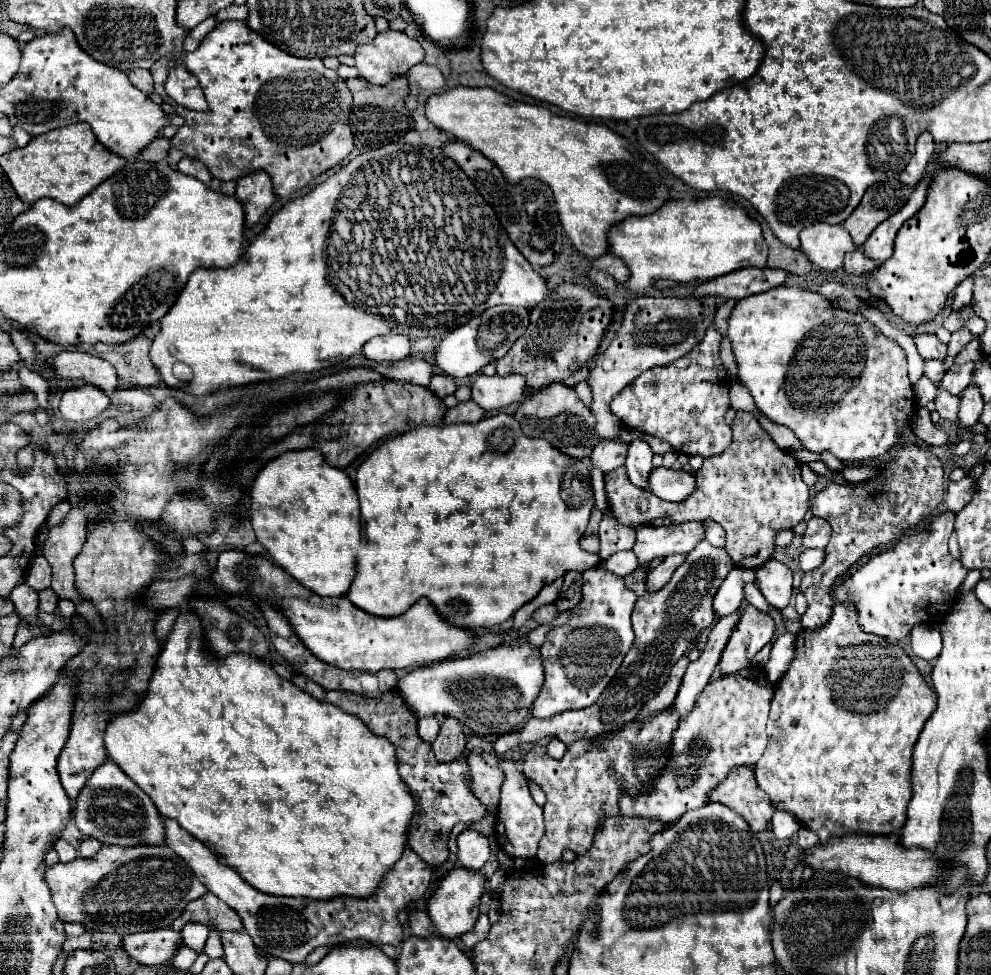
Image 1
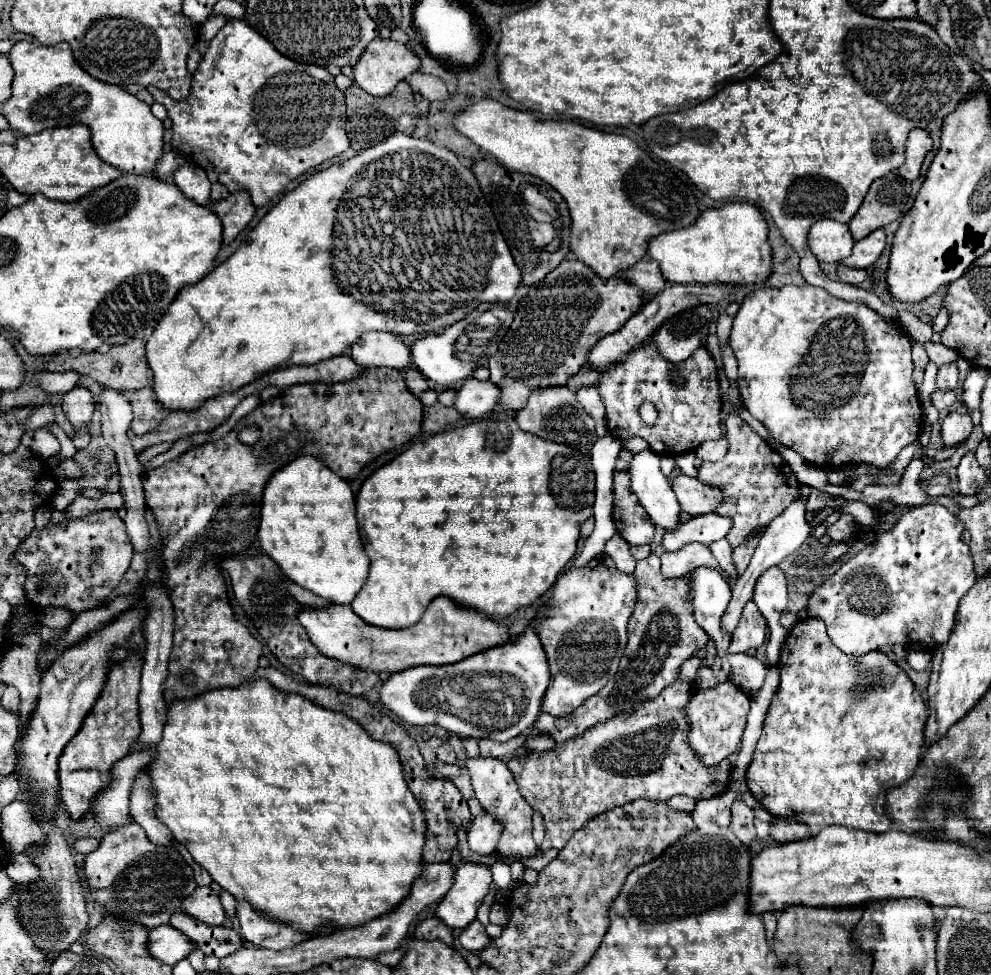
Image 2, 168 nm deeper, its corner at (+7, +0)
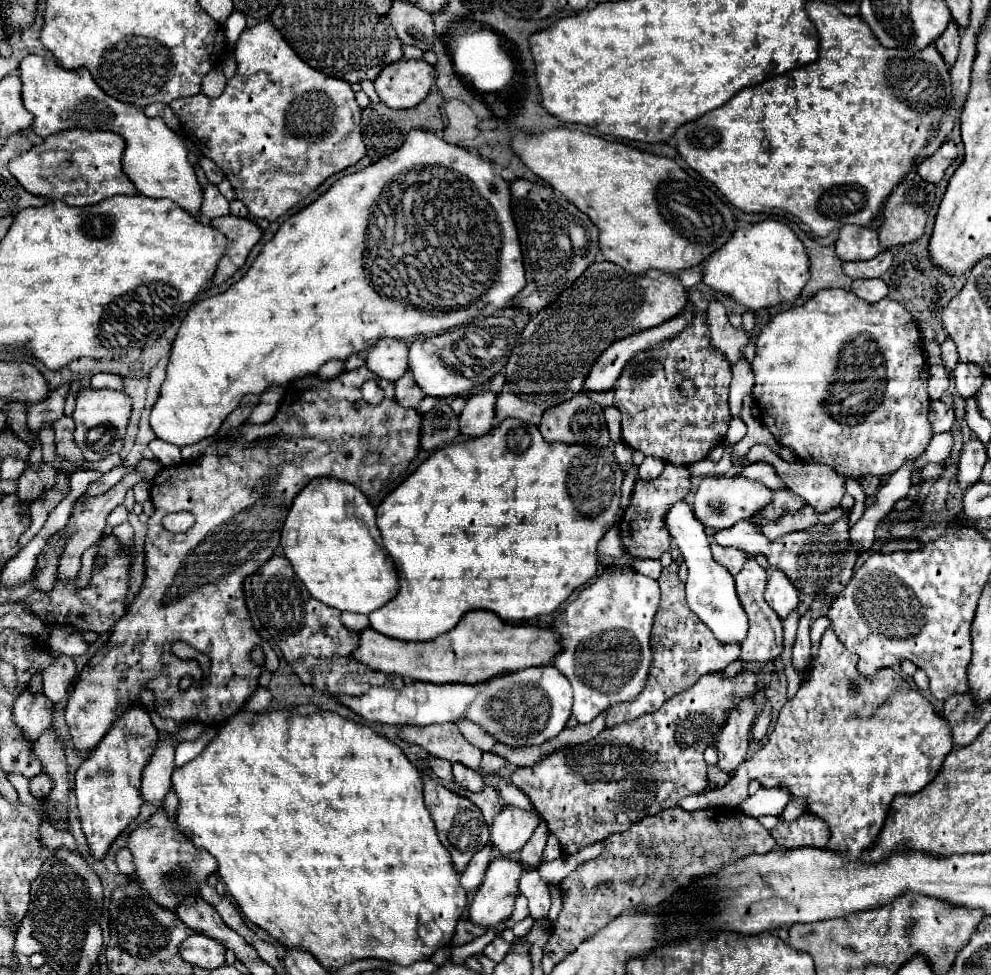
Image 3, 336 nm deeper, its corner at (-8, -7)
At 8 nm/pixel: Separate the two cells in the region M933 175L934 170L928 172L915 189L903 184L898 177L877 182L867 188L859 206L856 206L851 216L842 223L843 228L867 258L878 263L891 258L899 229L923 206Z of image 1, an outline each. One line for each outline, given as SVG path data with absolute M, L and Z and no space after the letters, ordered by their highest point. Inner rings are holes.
M934 170L928 172L925 177L915 187L908 202L897 212L890 216L887 221L879 224L873 230L868 240L860 246L861 251L870 260L875 260L878 263L883 263L885 260L891 258L894 251L894 244L899 229L903 224L906 224L912 216L917 214L923 206L927 197L929 183L933 179Z
M898 177L877 182L867 188L859 206L842 223L857 247L868 240L879 224L899 212L913 191L912 187L903 184Z

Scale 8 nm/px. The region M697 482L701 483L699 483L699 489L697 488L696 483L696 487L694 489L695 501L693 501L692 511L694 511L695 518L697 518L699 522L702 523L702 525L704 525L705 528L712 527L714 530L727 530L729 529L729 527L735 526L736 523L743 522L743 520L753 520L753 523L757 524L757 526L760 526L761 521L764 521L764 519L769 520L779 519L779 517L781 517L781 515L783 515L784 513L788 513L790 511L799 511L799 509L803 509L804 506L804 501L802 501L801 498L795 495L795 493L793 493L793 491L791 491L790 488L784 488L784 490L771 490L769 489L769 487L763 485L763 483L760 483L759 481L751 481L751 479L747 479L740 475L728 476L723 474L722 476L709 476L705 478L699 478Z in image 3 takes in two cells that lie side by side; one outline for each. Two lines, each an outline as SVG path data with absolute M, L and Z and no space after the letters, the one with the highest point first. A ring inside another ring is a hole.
M723 474L722 476L709 476L699 478L697 482L701 483L699 483L699 489L696 483L694 489L695 501L693 501L692 511L694 511L695 518L697 518L705 528L712 527L714 530L727 530L729 527L735 526L736 523L743 522L743 520L752 520L755 515L766 510L774 499L773 490L769 489L769 487L759 481L751 481L751 479L740 475L728 476Z
M784 488L784 490L773 490L773 495L774 499L770 503L770 506L752 518L753 523L757 524L757 526L760 526L761 521L764 521L764 519L779 519L779 517L784 513L803 509L804 501L795 495L790 488Z

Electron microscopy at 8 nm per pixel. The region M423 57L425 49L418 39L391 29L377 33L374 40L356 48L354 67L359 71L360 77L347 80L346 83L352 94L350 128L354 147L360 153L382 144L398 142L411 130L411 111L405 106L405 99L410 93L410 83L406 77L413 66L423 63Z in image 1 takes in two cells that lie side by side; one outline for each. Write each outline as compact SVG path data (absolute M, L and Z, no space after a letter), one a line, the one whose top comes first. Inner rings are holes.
M387 29L377 33L375 39L368 44L362 44L356 48L354 67L359 71L360 78L364 78L374 86L383 86L397 79L398 76L407 77L413 66L423 63L423 57L425 57L425 49L421 47L418 39L410 38L405 32Z
M398 76L389 84L374 86L364 78L352 78L346 81L352 94L352 108L349 115L354 147L360 153L378 148L379 145L398 142L411 130L411 111L405 106L405 99L409 96L409 84L406 76Z

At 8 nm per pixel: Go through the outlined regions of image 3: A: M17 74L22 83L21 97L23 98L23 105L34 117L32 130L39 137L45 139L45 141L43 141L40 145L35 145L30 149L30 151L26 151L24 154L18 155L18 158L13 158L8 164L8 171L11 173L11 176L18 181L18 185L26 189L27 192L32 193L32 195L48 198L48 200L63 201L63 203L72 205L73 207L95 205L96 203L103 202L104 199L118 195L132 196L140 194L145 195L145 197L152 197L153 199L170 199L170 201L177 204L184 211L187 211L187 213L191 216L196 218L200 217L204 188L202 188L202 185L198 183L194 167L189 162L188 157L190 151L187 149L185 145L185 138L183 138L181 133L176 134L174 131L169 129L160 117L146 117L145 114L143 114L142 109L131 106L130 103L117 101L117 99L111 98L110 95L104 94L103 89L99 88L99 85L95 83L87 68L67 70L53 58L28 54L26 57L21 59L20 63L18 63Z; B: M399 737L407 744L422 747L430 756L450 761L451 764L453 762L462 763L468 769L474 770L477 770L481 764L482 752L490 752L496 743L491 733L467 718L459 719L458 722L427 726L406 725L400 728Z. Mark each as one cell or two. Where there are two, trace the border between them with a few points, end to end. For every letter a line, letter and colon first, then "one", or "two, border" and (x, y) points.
A: two, border (45, 139), (56, 132), (73, 127), (116, 132), (125, 143), (121, 168), (138, 193)
B: two, border (456, 722), (456, 727), (460, 734), (482, 751)

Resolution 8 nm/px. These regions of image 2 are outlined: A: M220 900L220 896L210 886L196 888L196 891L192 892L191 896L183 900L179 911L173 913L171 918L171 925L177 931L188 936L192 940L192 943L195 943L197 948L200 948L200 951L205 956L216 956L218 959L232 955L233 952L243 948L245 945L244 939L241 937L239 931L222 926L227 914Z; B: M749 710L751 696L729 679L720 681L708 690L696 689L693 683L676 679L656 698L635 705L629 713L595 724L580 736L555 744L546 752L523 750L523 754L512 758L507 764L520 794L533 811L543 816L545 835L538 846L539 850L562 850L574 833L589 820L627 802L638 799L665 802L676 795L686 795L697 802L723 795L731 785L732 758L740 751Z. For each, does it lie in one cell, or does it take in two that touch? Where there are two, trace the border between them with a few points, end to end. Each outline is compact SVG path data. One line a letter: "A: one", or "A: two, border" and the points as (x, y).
A: two, border (179, 911), (181, 910), (185, 914), (211, 926), (221, 926)
B: two, border (695, 688), (684, 704), (688, 746), (707, 766), (715, 766), (726, 757), (731, 760)

